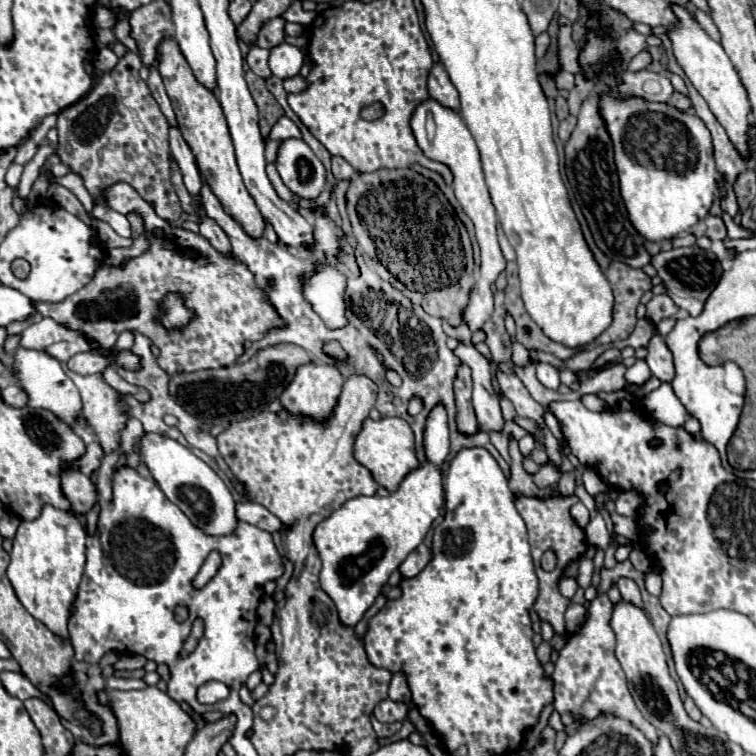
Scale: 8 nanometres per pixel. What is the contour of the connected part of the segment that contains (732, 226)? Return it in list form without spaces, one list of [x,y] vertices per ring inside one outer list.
[[[723,214],[723,222],[725,222],[727,232],[729,232],[729,236],[731,236],[733,240],[735,240],[735,238],[753,238],[753,234],[747,232],[747,230],[743,230],[741,226],[737,226],[729,214]]]

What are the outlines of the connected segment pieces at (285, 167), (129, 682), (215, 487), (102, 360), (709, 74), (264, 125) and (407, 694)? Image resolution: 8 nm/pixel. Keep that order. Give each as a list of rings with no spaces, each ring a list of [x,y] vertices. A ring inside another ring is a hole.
[[[283,140],[275,166],[285,186],[299,198],[313,200],[327,184],[325,166],[303,140]]]
[[[107,678],[107,688],[111,690],[143,690],[145,682],[143,680],[133,680],[133,678]]]
[[[145,434],[141,438],[141,458],[145,460],[151,476],[159,482],[163,494],[179,506],[181,512],[197,524],[197,528],[209,536],[231,536],[235,532],[239,520],[235,516],[235,500],[229,486],[189,448],[161,434]]]
[[[75,354],[67,366],[69,370],[77,372],[77,374],[97,374],[103,372],[109,366],[109,358],[101,356],[101,354]]]
[[[673,6],[673,12],[679,18],[679,24],[671,26],[669,38],[673,42],[673,52],[679,60],[679,64],[683,66],[685,74],[689,76],[689,80],[697,88],[697,92],[705,98],[705,102],[709,104],[709,108],[715,114],[715,118],[719,120],[719,124],[725,128],[731,144],[737,148],[737,152],[741,152],[741,158],[749,160],[753,154],[753,146],[749,144],[751,104],[749,104],[745,86],[741,84],[741,78],[737,76],[737,70],[733,68],[729,56],[725,54],[721,44],[711,40],[705,34],[705,30],[697,24],[697,20],[693,20],[693,16],[687,8]]]
[[[249,70],[249,78],[247,78],[247,86],[251,90],[251,96],[259,108],[259,126],[261,126],[261,134],[267,138],[267,134],[271,132],[273,124],[283,116],[283,108],[279,106],[279,102],[273,98],[273,94],[267,90],[265,80],[259,78],[257,74],[253,74]],[[269,116],[269,122],[267,122]]]
[[[401,672],[393,674],[393,680],[389,684],[389,698],[393,702],[403,702],[403,704],[409,704],[411,702],[411,690],[405,682],[405,676]]]

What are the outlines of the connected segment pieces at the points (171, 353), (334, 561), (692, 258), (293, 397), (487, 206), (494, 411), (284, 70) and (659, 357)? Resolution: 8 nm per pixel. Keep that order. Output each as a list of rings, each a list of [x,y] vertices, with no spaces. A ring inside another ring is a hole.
[[[119,182],[107,188],[103,196],[107,198],[107,206],[119,214],[135,212],[143,218],[149,248],[123,266],[101,264],[85,288],[57,304],[33,302],[39,314],[67,328],[81,330],[103,348],[111,348],[123,330],[139,332],[159,346],[159,366],[171,376],[229,366],[243,354],[245,340],[261,340],[271,326],[281,328],[281,324],[285,324],[261,288],[257,288],[249,268],[233,254],[221,256],[201,234],[171,226],[159,218],[129,184]],[[169,292],[179,294],[185,300],[185,308],[193,312],[193,320],[189,320],[185,328],[173,328],[173,332],[161,324],[163,300]]]
[[[435,406],[427,418],[425,452],[427,464],[409,472],[397,492],[391,492],[387,498],[377,494],[351,498],[313,530],[313,542],[323,562],[321,588],[335,602],[339,620],[345,626],[355,626],[363,618],[395,568],[423,542],[433,520],[441,514],[443,476],[439,468],[449,454],[449,430],[443,406]]]
[[[699,246],[673,248],[669,252],[659,252],[657,256],[651,258],[651,264],[655,266],[657,274],[661,276],[663,284],[667,288],[667,294],[673,298],[673,302],[679,308],[687,310],[691,316],[697,316],[703,310],[705,300],[709,298],[709,294],[717,286],[721,272],[723,272],[717,256],[711,250],[703,250]]]
[[[307,364],[297,370],[293,382],[285,388],[279,400],[281,400],[281,406],[293,416],[325,422],[329,420],[329,416],[333,416],[333,408],[337,406],[337,396],[341,394],[341,388],[343,388],[343,378],[337,368]]]
[[[433,98],[425,100],[423,104],[419,104],[415,108],[413,118],[411,118],[411,128],[413,128],[413,134],[417,138],[417,144],[425,152],[425,156],[431,158],[431,160],[443,162],[451,168],[451,172],[455,176],[455,182],[453,182],[455,196],[461,202],[467,216],[475,224],[475,234],[477,234],[477,242],[479,242],[479,248],[481,248],[481,274],[479,274],[479,284],[475,284],[475,288],[471,292],[471,300],[465,308],[463,318],[465,318],[469,330],[477,332],[485,324],[485,320],[489,320],[489,316],[493,314],[491,284],[505,270],[505,258],[503,258],[499,242],[497,242],[497,216],[495,216],[495,208],[489,200],[489,192],[487,192],[487,186],[485,186],[479,150],[477,150],[477,144],[475,144],[471,132],[467,130],[465,122],[461,120],[461,116],[457,112],[441,106]]]
[[[459,344],[453,354],[473,370],[473,408],[477,422],[487,432],[501,432],[505,426],[499,398],[491,386],[489,360],[483,358],[473,346]]]
[[[283,42],[271,50],[269,68],[271,68],[273,76],[277,76],[281,80],[293,78],[299,74],[301,66],[303,66],[303,54],[299,48]]]
[[[655,334],[647,346],[647,358],[645,362],[649,364],[651,372],[655,378],[659,378],[661,382],[671,382],[675,376],[675,368],[673,368],[673,356],[671,350],[667,348],[667,344],[663,342],[663,338],[659,334]]]

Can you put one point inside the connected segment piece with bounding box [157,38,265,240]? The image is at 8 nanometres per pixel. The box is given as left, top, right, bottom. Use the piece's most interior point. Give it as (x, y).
(201, 122)

